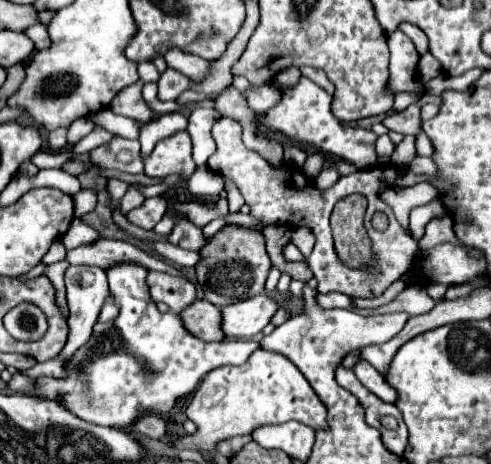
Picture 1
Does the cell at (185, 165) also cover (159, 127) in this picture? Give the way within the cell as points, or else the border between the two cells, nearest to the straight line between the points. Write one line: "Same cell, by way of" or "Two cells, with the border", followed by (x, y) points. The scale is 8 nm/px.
Two cells, with the border (143, 158), (148, 157), (152, 153), (158, 141), (172, 137), (172, 135), (180, 133), (180, 131), (187, 130)

